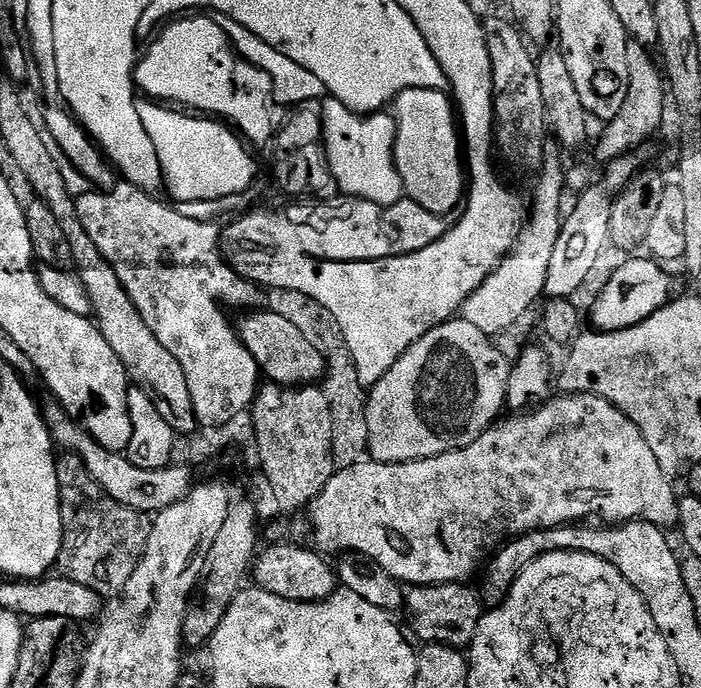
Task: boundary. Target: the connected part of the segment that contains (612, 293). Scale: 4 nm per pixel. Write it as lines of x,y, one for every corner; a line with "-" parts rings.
651,258
644,260
625,259
614,270
610,282
606,282
606,290
598,294
594,306
590,309
592,316
591,327
602,332
617,332
626,330
654,314
662,306
666,306
673,299
672,276
663,272
661,265

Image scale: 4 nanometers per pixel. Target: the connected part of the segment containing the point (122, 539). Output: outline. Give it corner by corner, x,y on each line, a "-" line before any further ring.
57,455
56,473
62,510
59,571
82,586
90,586
99,596
115,598
130,582
130,574
146,550
149,521
145,513
130,510
105,494
77,456

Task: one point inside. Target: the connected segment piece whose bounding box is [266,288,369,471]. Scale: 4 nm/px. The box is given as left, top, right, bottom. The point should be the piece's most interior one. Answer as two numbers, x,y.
350,443

